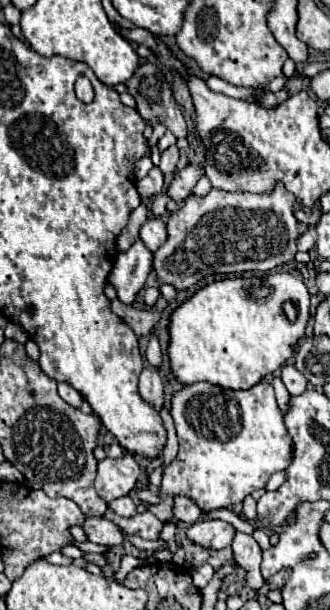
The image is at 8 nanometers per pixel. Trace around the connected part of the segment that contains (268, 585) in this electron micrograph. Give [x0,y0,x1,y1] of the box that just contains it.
[259,572,287,594]

